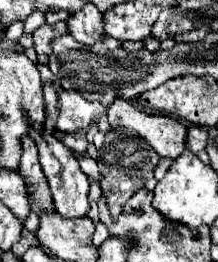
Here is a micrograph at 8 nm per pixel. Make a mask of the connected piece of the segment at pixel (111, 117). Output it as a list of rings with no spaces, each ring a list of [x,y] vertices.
[[[118,98],[108,108],[108,122],[112,130],[126,130],[144,138],[160,156],[176,158],[186,146],[186,126],[170,116],[148,114],[132,100]]]

